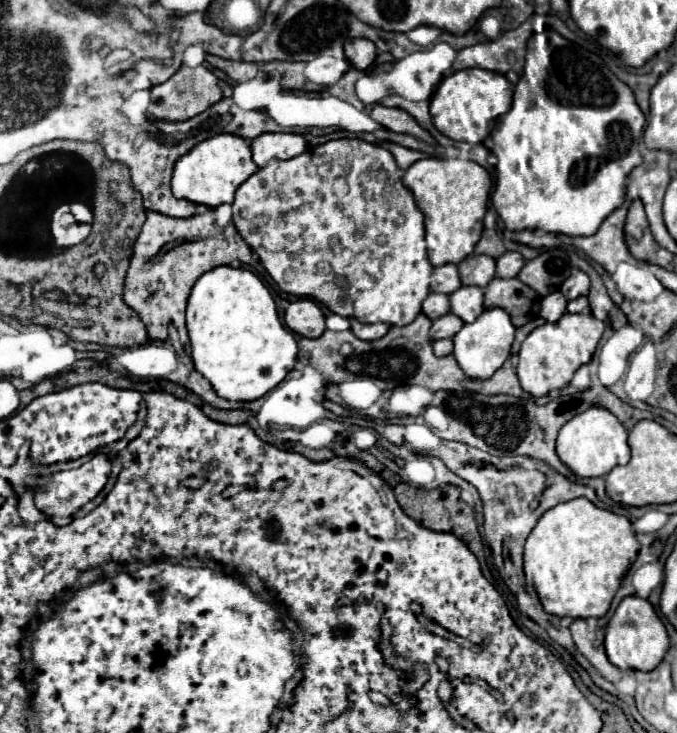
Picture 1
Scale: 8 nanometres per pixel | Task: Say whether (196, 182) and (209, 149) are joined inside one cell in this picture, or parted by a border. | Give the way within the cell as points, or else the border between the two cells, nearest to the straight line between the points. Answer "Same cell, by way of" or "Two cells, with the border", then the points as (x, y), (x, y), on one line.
Same cell, by way of (196, 181)

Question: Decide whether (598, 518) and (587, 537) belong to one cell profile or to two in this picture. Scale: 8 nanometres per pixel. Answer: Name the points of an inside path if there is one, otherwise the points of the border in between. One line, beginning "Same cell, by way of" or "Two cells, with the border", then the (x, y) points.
Same cell, by way of (594, 528)

